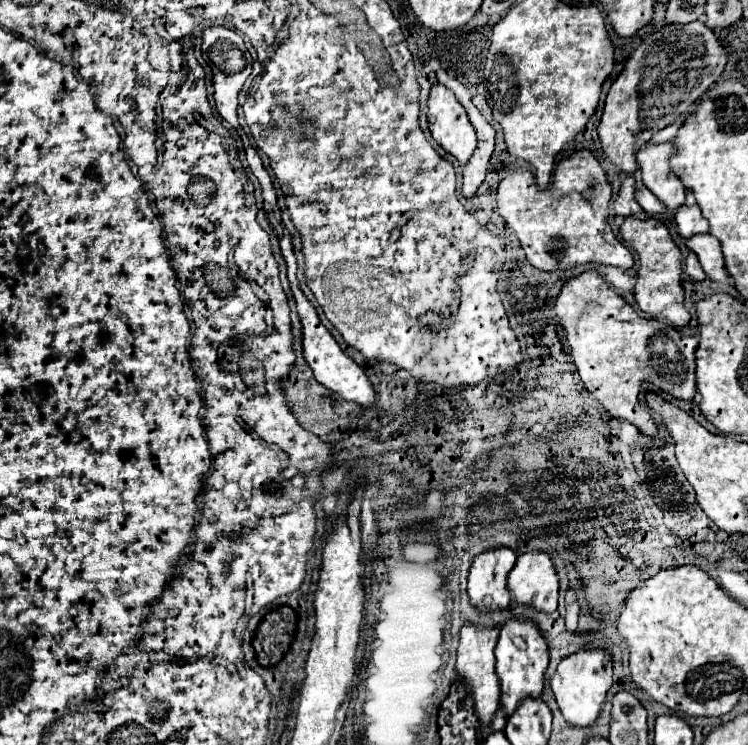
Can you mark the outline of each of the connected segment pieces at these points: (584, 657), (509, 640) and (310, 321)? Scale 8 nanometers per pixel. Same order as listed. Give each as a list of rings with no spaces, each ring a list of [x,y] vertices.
[[[588,647],[572,655],[566,655],[558,663],[558,669],[552,675],[550,683],[566,721],[578,727],[588,727],[596,721],[606,693],[612,685],[612,653],[602,647]]]
[[[512,619],[508,621],[496,645],[496,673],[502,683],[500,705],[506,715],[514,713],[524,697],[540,697],[544,687],[544,671],[548,667],[548,643],[534,621]]]
[[[280,233],[282,239],[280,239],[280,251],[284,255],[284,261],[288,265],[288,281],[290,281],[290,289],[292,289],[292,295],[296,299],[296,311],[298,311],[298,317],[300,317],[300,323],[302,323],[302,353],[304,353],[304,359],[306,363],[312,367],[314,371],[314,377],[318,383],[322,383],[324,387],[328,387],[330,391],[338,393],[340,397],[344,397],[346,401],[354,401],[354,403],[360,403],[364,407],[370,407],[376,399],[376,393],[368,381],[368,377],[364,375],[362,367],[356,365],[342,349],[340,345],[336,343],[336,339],[330,335],[330,331],[320,323],[318,315],[316,315],[316,309],[310,305],[310,301],[304,297],[304,293],[300,291],[298,287],[298,281],[296,281],[296,257],[294,257],[294,251],[292,251],[292,239],[290,239],[290,233]]]

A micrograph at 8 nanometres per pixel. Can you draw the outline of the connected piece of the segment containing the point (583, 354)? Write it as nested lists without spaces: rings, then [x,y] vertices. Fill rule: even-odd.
[[[586,271],[570,279],[562,287],[554,309],[562,321],[562,327],[566,329],[566,339],[584,387],[614,419],[624,419],[640,433],[654,437],[658,427],[654,425],[652,415],[636,409],[638,395],[646,385],[666,391],[674,399],[694,399],[694,351],[698,347],[698,337],[686,337],[678,329],[666,327],[656,319],[642,319],[596,271]]]

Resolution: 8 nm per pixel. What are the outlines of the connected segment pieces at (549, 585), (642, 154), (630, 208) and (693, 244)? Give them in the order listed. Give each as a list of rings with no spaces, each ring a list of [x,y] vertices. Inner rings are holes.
[[[520,553],[516,567],[508,575],[508,589],[518,603],[530,603],[544,613],[556,611],[560,579],[550,553]]]
[[[646,143],[636,151],[638,165],[642,169],[644,185],[670,209],[684,205],[686,189],[676,173],[670,169],[670,157],[676,153],[674,143]]]
[[[626,177],[622,187],[620,187],[620,193],[618,197],[614,199],[614,211],[616,215],[622,215],[622,217],[638,217],[638,219],[646,219],[646,211],[636,203],[634,199],[634,177]]]
[[[694,235],[686,241],[688,249],[696,253],[704,273],[708,275],[708,279],[718,281],[718,283],[730,283],[730,275],[726,273],[724,267],[724,257],[720,251],[720,241],[712,235]]]

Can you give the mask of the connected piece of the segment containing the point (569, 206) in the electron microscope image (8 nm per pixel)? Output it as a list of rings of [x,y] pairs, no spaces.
[[[576,151],[572,157],[560,161],[554,171],[552,185],[546,191],[540,191],[536,179],[530,171],[512,171],[498,185],[498,213],[506,219],[506,223],[516,231],[526,259],[542,271],[566,271],[576,265],[600,263],[600,265],[616,265],[622,269],[634,267],[634,257],[628,247],[624,247],[608,225],[608,205],[612,199],[612,185],[606,179],[606,171],[598,163],[598,159],[590,151]]]

